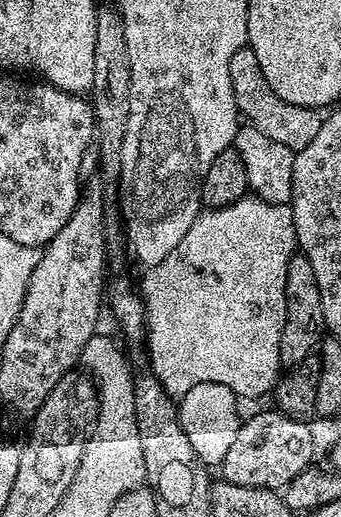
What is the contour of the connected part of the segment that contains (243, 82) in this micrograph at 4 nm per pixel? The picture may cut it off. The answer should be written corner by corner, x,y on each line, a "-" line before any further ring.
242,46
229,64
229,76
233,80
233,96
240,115
246,125
257,128
257,132
277,140
277,144
285,144
285,148
298,152
317,137
324,115
319,110
301,108
297,104
289,104
289,100
281,100
273,88
269,88
269,80
265,80
265,72
261,72
261,64
257,64
257,56
253,56
250,46

